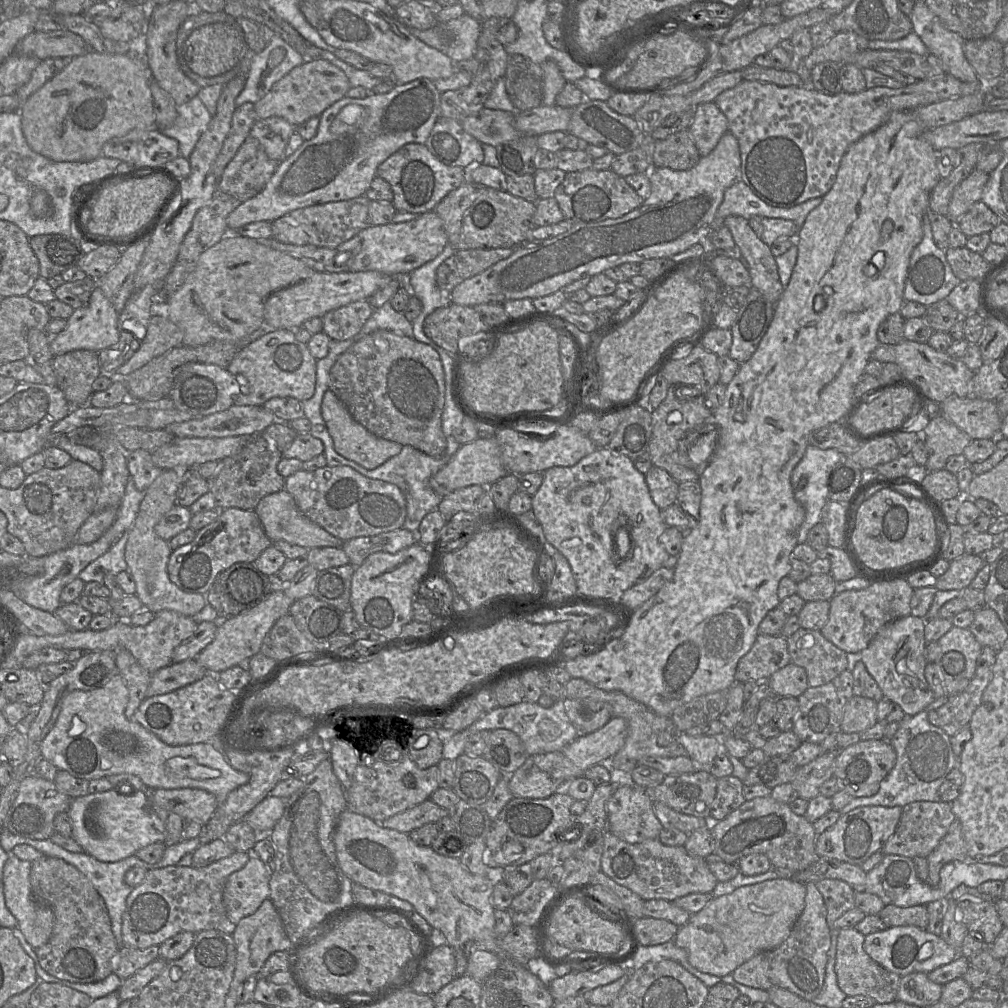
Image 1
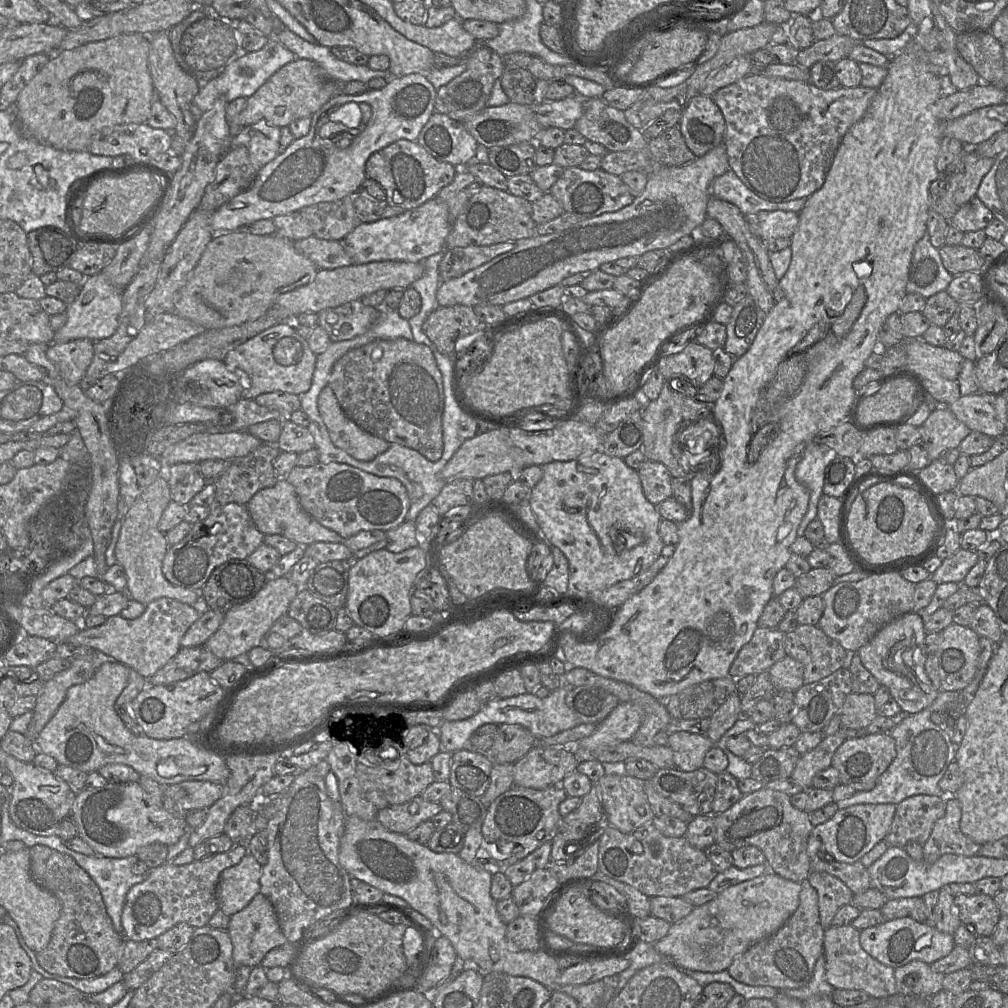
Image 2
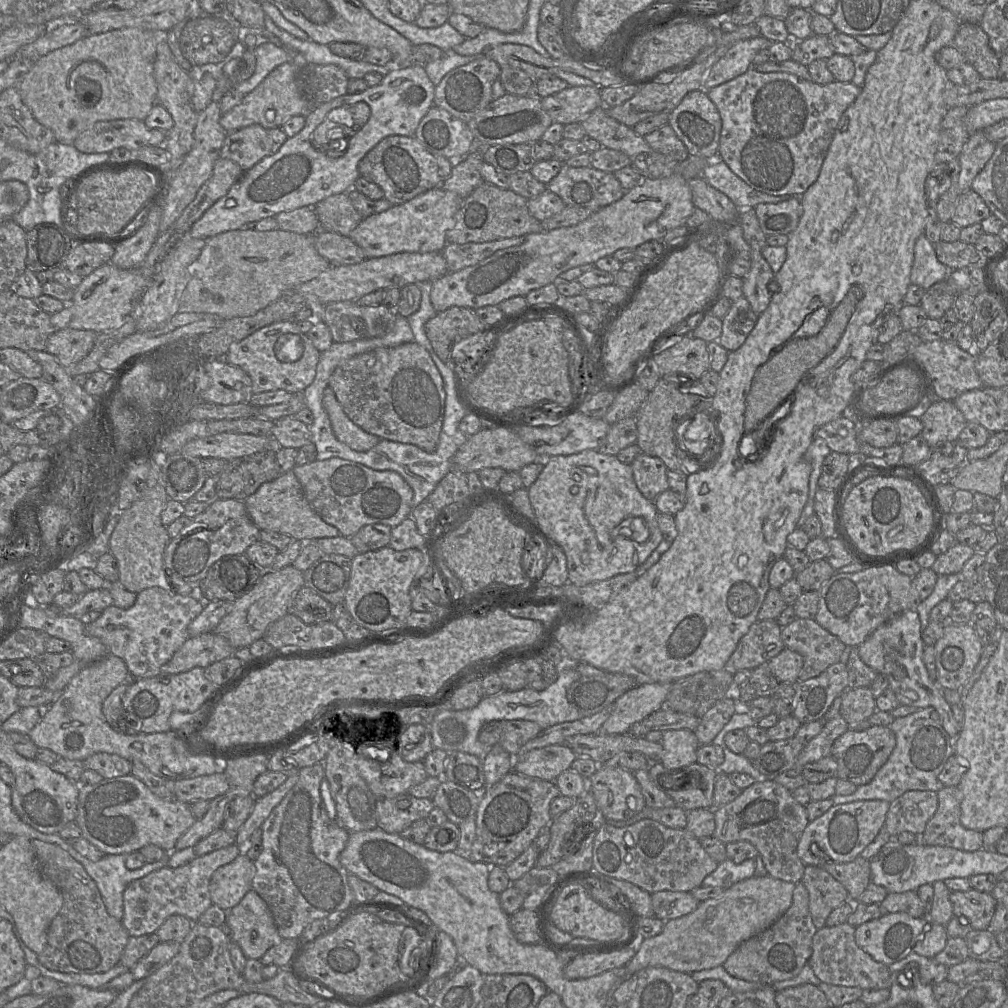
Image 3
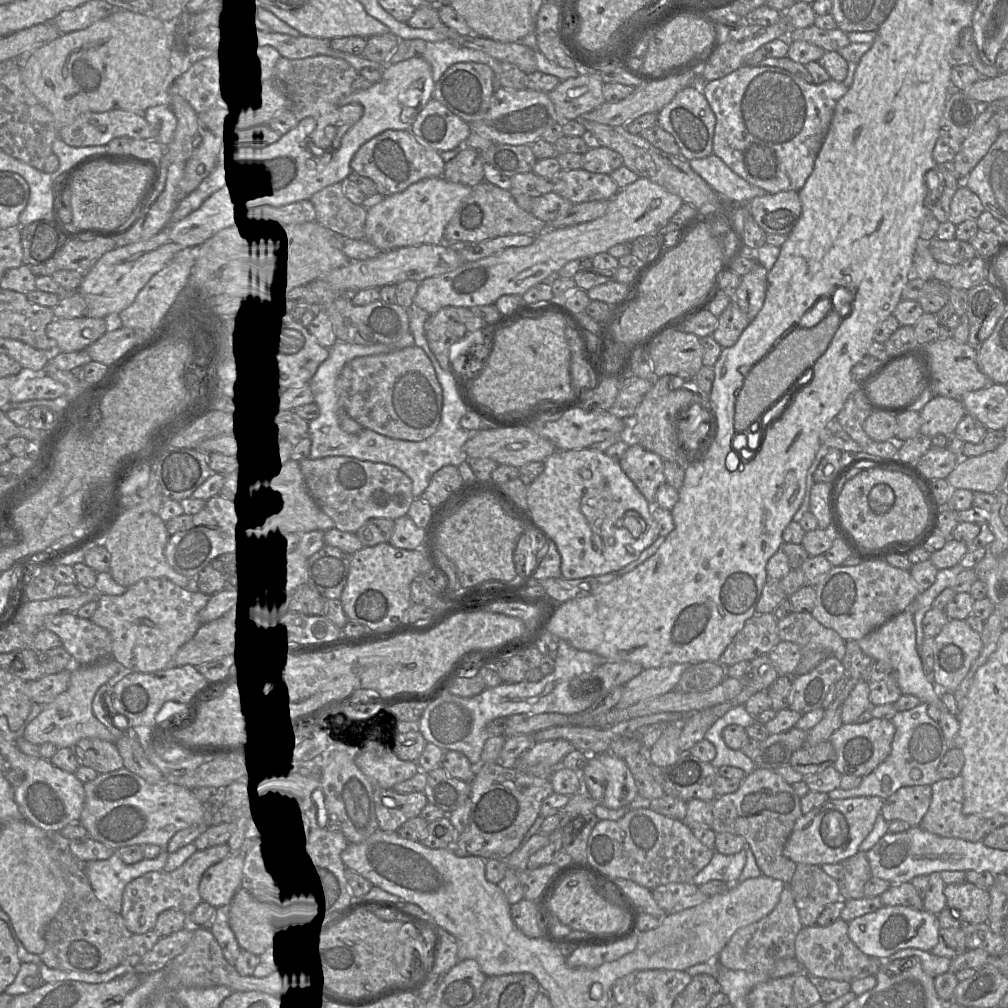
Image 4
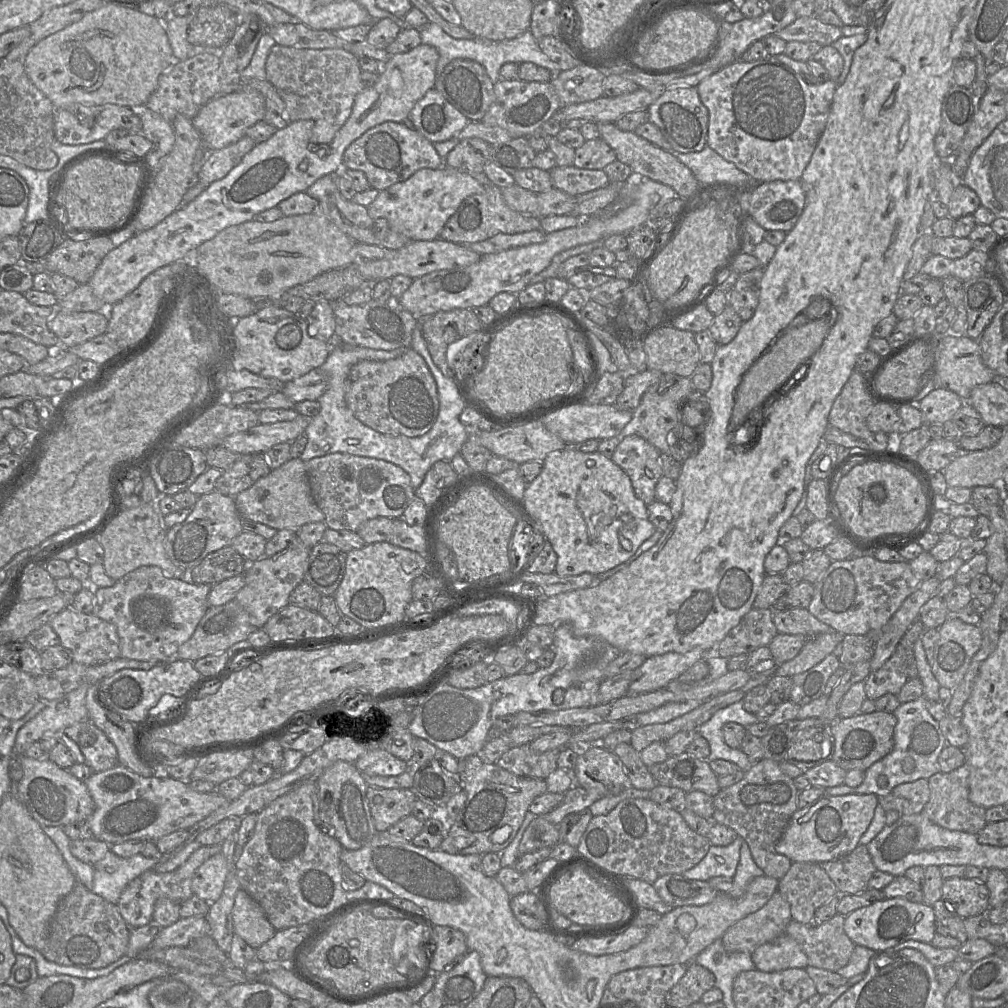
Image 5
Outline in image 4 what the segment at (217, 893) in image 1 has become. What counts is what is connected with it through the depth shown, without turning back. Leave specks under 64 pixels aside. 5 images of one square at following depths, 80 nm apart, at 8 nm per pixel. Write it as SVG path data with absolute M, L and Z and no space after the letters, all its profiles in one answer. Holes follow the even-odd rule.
M227 844L197 850L179 868L166 872L152 871L132 880L126 885L122 896L121 916L132 934L144 934L152 930L158 916L167 909L176 909L189 915L201 903L199 883L204 872L230 854Z

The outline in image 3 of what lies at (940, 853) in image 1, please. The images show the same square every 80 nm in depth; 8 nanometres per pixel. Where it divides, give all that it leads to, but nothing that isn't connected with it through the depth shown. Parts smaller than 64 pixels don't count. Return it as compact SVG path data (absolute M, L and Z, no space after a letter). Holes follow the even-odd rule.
M944 786L937 792L938 808L928 821L922 834L923 845L952 847L963 851L977 851L983 848L983 832L967 829L961 824L962 792L957 786Z

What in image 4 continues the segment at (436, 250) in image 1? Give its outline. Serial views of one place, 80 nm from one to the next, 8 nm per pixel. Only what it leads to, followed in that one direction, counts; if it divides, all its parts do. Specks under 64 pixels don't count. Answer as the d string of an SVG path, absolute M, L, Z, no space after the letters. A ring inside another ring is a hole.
M444 177L416 182L401 193L384 197L380 203L367 210L365 240L381 252L422 244L444 243L446 226L472 191L472 187L449 182Z

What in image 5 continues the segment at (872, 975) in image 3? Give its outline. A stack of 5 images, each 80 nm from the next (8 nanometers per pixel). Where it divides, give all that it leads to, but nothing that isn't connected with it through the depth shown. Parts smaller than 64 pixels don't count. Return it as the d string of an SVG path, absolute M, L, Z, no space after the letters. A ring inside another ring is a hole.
M837 913L820 925L803 925L792 919L786 928L786 934L798 942L808 958L808 965L838 972L848 964L855 947L844 931L844 918Z

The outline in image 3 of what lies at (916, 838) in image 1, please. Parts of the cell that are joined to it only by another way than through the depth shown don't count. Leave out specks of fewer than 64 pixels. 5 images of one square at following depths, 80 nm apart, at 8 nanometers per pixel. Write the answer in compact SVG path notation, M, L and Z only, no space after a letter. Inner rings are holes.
M910 790L890 802L885 828L891 838L901 832L922 835L938 808L937 792Z

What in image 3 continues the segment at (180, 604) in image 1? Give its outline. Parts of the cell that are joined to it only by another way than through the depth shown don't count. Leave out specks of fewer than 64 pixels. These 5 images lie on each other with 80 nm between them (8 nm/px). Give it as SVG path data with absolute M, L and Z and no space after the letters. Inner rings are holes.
M158 483L143 493L128 509L121 512L121 517L111 534L109 550L117 561L119 583L135 594L144 589L159 587L180 595L191 595L192 585L171 577L164 567L164 551L170 540L167 527L162 524L161 513L169 497L164 486Z

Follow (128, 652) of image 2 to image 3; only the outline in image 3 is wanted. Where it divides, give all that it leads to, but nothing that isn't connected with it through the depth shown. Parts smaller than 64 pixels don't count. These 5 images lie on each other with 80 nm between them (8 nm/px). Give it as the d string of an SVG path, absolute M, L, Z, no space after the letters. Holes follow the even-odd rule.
M159 587L142 590L136 594L135 604L129 609L121 609L115 605L107 607L100 617L86 625L89 635L97 637L107 648L109 654L121 658L134 678L149 678L157 676L160 669L175 654L188 638L189 624L202 612L204 602L196 600L191 595L180 595Z

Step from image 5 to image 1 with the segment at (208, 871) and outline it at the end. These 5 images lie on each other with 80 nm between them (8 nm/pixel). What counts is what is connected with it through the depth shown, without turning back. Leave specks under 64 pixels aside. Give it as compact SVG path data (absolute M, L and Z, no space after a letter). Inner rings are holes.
M249 857L246 865L230 874L225 882L223 890L223 902L226 909L226 917L237 924L242 918L252 915L257 911L262 902L269 898L269 881L271 871L257 857Z

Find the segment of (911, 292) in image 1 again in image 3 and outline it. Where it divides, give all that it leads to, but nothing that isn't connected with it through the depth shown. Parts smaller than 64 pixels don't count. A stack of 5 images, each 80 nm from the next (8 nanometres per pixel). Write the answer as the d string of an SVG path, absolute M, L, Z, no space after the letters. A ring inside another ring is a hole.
M922 234L914 246L914 261L910 274L911 284L927 290L937 282L945 281L950 271L937 259L934 245Z

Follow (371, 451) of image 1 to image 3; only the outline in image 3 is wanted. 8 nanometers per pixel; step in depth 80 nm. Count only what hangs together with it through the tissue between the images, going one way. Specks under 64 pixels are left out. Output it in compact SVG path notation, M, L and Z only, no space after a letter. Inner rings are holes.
M327 386L323 392L322 404L327 412L335 437L351 449L365 452L381 440L356 425L344 412L332 388Z

